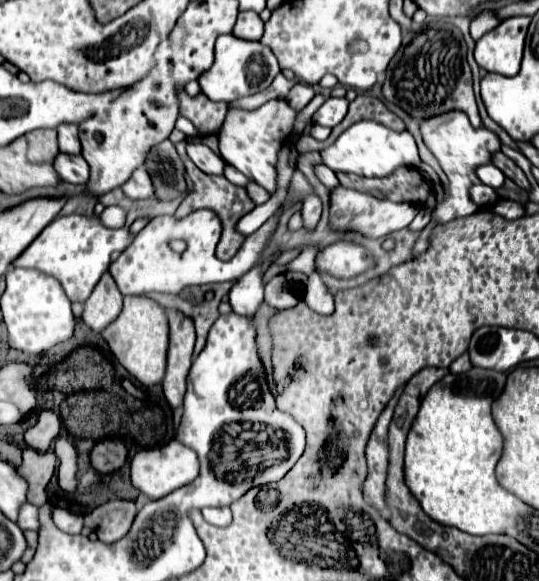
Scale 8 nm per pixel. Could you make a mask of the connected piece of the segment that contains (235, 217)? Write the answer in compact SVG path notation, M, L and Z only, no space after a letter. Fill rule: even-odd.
M189 158L185 160L185 168L187 168L187 174L189 174L191 182L193 182L193 192L189 192L189 196L181 202L181 206L175 212L175 218L181 220L181 218L185 218L187 214L191 214L195 210L211 208L221 218L221 222L223 222L223 236L219 240L219 258L221 260L229 260L235 254L235 244L237 242L241 244L241 234L235 232L235 226L241 220L241 216L245 216L249 210L255 208L255 202L249 198L245 188L231 184L225 176L213 176L213 174L201 172Z

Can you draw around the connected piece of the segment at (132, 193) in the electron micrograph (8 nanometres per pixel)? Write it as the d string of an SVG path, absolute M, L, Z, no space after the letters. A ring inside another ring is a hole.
M135 168L135 172L131 174L131 178L121 186L123 194L127 198L153 198L153 186L149 180L149 174L145 172L145 168Z

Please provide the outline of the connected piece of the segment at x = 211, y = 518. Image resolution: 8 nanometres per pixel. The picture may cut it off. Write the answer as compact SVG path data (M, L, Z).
M227 506L223 508L203 508L201 510L205 522L213 526L229 526L231 524L231 510Z

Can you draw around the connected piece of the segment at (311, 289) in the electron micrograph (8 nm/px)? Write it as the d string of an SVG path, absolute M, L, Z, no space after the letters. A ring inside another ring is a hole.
M313 272L307 276L305 300L319 314L331 314L333 312L333 294L323 284L323 278L319 276L319 272Z

